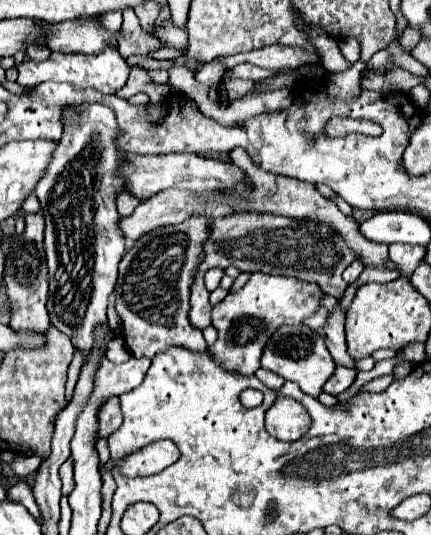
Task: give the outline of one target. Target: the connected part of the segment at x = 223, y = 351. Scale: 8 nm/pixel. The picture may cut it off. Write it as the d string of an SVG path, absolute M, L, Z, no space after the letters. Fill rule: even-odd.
M254 272L244 288L236 292L230 290L222 302L212 306L212 326L218 330L218 340L208 346L210 356L228 372L238 372L244 376L254 374L260 368L262 348L274 330L280 324L300 324L304 318L312 316L320 306L320 298L322 292L318 284Z

